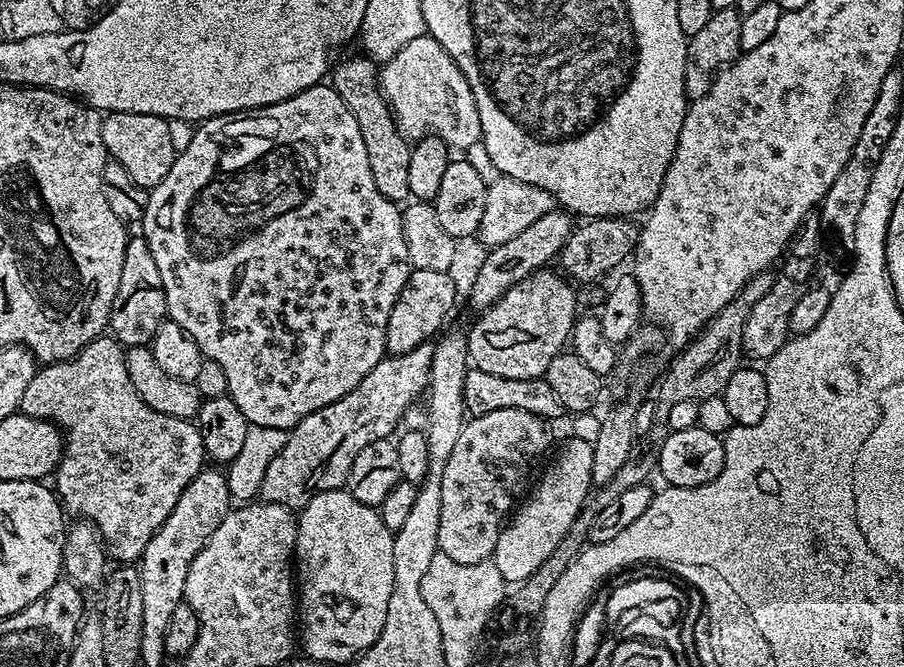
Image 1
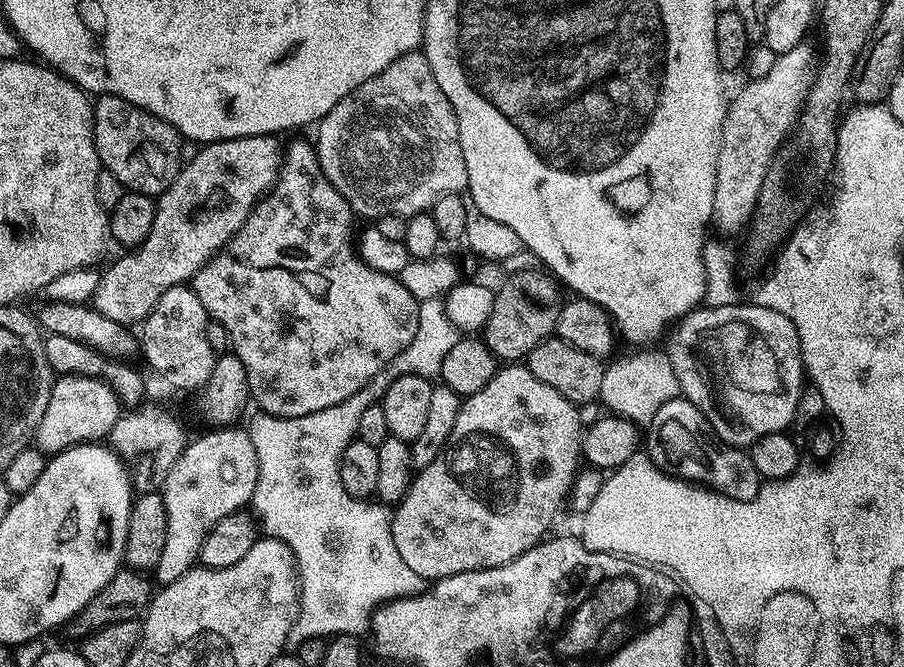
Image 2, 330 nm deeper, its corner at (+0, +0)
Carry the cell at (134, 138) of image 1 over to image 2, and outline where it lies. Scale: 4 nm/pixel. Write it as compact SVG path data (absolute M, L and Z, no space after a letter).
M97 95L92 106L92 129L103 171L114 174L127 191L159 198L179 174L180 131L144 108L126 102L126 98Z

